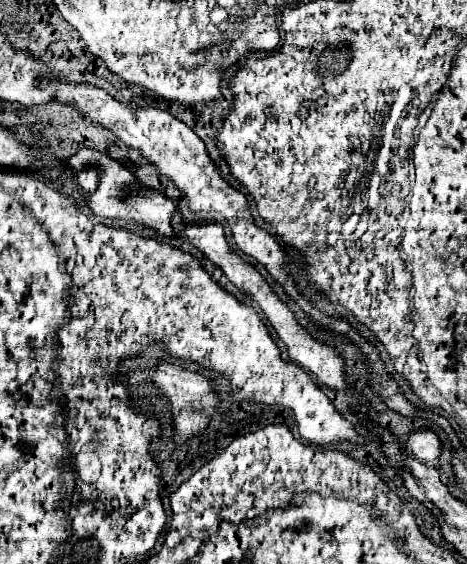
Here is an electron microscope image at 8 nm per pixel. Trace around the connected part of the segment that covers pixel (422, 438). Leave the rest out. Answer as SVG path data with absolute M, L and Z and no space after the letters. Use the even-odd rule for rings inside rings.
M428 429L412 433L412 435L408 435L406 447L408 447L408 453L414 459L418 459L422 463L432 463L432 465L438 463L438 457L440 457L440 439L438 439L436 433L432 433Z

